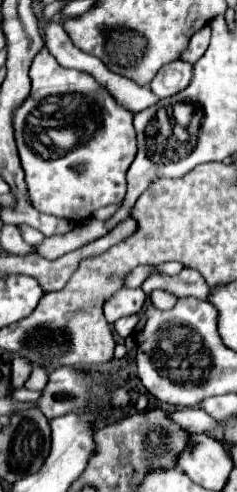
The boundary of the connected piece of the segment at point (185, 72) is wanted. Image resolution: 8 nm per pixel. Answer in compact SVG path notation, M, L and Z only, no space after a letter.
M176 60L166 64L154 76L154 80L150 82L150 88L158 98L170 98L180 90L184 90L190 84L190 78L192 78L192 64L184 60Z

